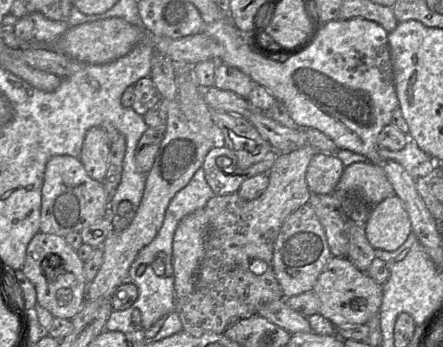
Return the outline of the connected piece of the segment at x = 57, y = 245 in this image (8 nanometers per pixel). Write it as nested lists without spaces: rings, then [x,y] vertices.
[[[40,231],[28,244],[22,271],[35,287],[37,304],[54,317],[71,320],[81,309],[89,284],[83,268],[84,262],[64,237]]]

